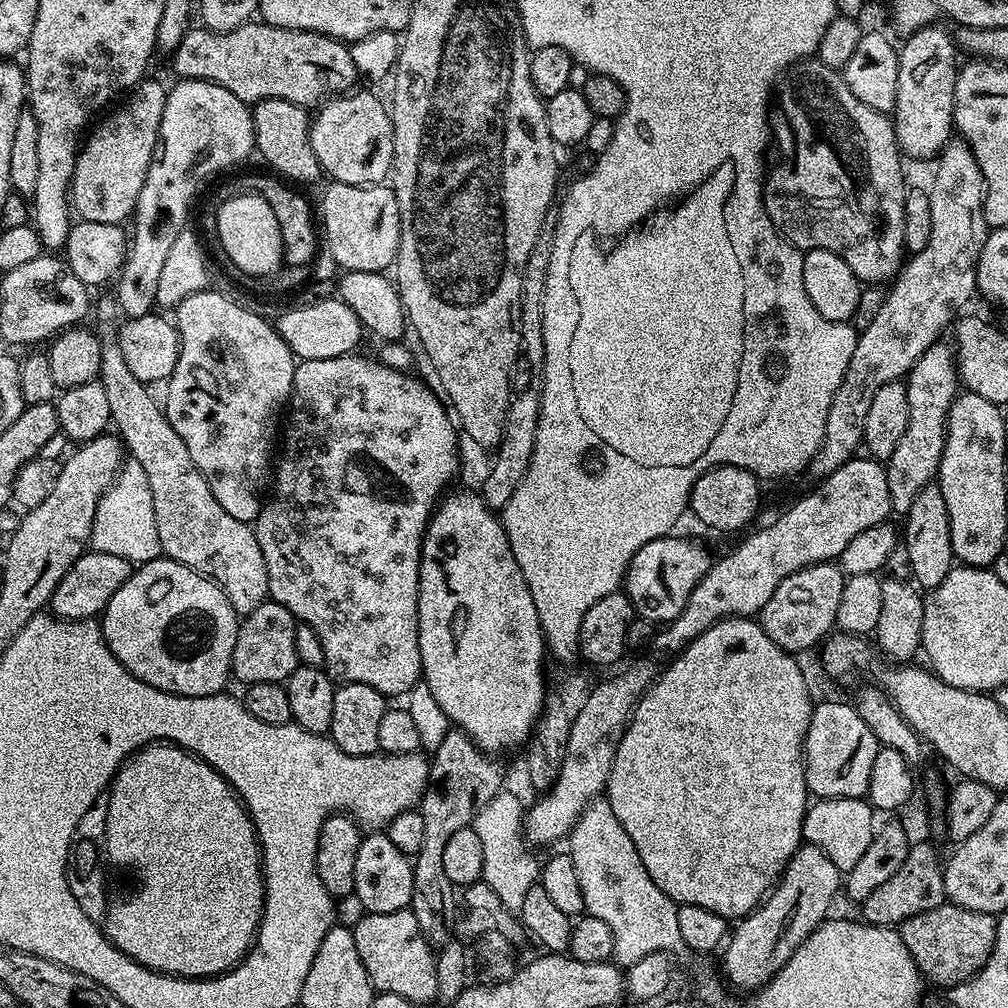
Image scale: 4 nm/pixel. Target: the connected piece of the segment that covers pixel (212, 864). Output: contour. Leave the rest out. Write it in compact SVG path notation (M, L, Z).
M153 742L128 757L120 765L112 783L107 789L108 809L106 810L106 834L104 835L104 855L107 863L116 868L125 868L132 872L136 885L132 892L121 900L113 899L108 906L108 915L102 921L102 931L111 940L112 945L124 952L131 960L151 968L153 972L162 972L185 978L211 978L233 968L248 955L260 930L260 917L264 915L264 873L262 871L262 849L252 825L252 817L244 807L239 796L232 791L231 784L215 772L205 760L185 752L183 748L167 742Z

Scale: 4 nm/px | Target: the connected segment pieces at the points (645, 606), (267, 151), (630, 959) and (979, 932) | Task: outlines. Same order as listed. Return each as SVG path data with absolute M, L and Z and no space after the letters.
M669 534L657 540L646 542L646 546L642 546L642 550L638 550L638 554L634 554L634 558L626 570L622 590L630 598L633 613L641 620L667 622L678 618L678 614L682 614L694 586L698 586L698 582L707 574L708 569L714 563L713 557L708 557L707 550L698 541L687 540L684 536L676 535Z
M260 100L252 108L252 125L255 151L258 156L260 152L277 177L297 185L312 184L321 179L320 163L310 146L310 112L307 107L285 100Z
M597 798L588 803L582 810L582 814L578 818L578 822L573 826L570 835L567 837L567 851L574 862L574 870L578 874L578 883L582 885L582 898L584 899L584 912L595 918L601 925L604 924L612 931L612 952L615 963L620 966L629 964L637 964L642 958L646 958L646 954L654 954L655 952L675 953L675 948L681 947L680 935L678 934L678 914L676 901L669 898L662 890L658 890L658 886L650 878L650 874L646 874L646 866L642 866L642 858L638 858L638 850L634 850L634 842L630 842L630 834L626 834L626 830L622 830L622 822L618 822L618 817L614 815L614 810L610 810L610 802L607 798Z
M945 902L934 910L906 918L899 924L898 931L925 981L929 985L941 984L941 989L947 990L966 983L986 966L994 950L996 921L996 916Z

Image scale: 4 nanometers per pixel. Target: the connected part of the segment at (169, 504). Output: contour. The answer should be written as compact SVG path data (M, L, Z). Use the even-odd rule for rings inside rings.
M100 336L100 349L102 350L102 366L98 377L102 390L106 390L106 399L110 402L110 414L112 424L118 433L127 455L146 470L146 482L150 482L150 498L154 498L154 526L158 526L158 542L161 553L169 560L177 560L196 572L202 573L208 579L213 580L226 594L230 606L241 616L250 615L259 604L269 599L268 571L266 570L266 558L262 558L262 546L258 546L252 524L238 522L231 514L226 514L214 498L206 478L194 466L194 458L190 458L190 450L186 450L186 442L178 438L178 430L170 426L164 409L151 396L149 385L143 384L126 366L126 358L122 358L119 339Z

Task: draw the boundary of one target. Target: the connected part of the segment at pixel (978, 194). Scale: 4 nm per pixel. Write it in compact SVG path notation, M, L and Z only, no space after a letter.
M953 138L944 145L936 164L936 177L932 180L932 188L927 189L930 198L930 242L926 242L926 250L913 252L905 259L896 279L891 281L887 296L881 309L874 315L874 322L861 331L856 337L854 354L850 357L850 366L846 366L846 374L842 378L842 386L834 394L834 402L830 402L830 414L826 414L826 434L820 444L820 451L812 458L810 472L816 478L834 474L838 466L842 466L861 451L866 430L866 410L870 410L870 401L880 387L886 382L907 377L908 371L922 358L922 354L931 344L941 339L940 331L957 319L958 313L968 304L971 296L977 295L976 267L982 254L982 246L990 231L984 220L984 175L965 140Z

